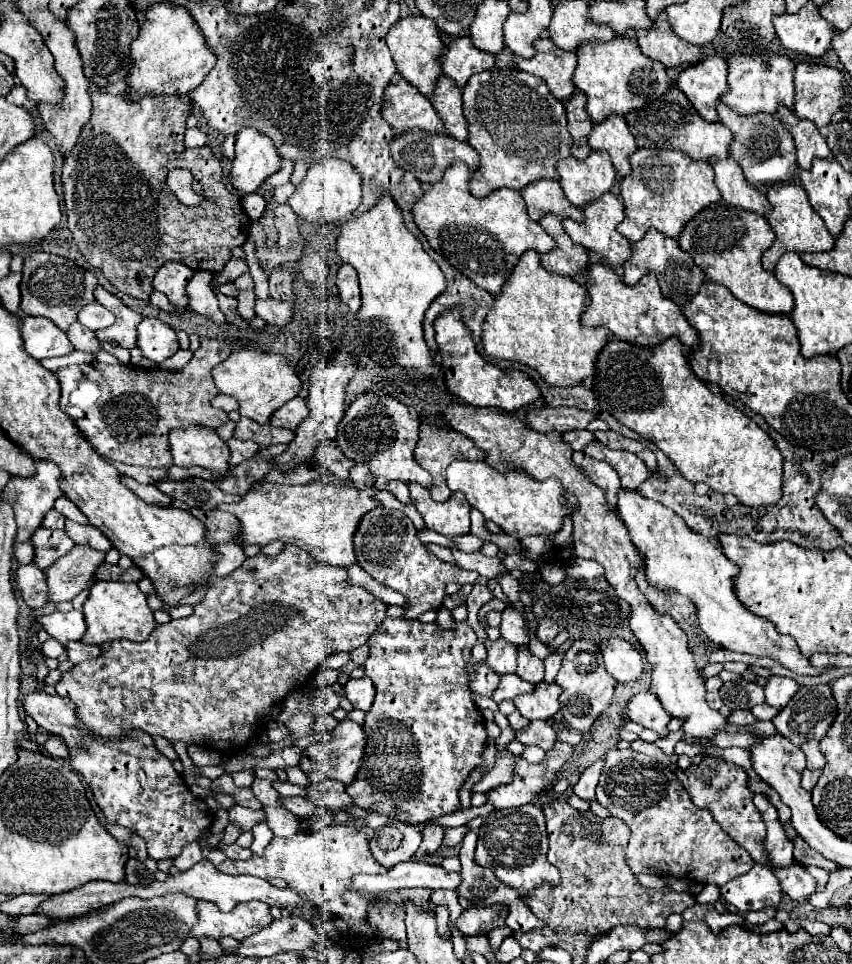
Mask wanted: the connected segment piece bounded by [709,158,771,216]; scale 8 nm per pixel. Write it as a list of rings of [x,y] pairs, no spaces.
[[[711,158],[709,164],[715,170],[715,184],[727,204],[761,216],[769,214],[771,204],[767,196],[759,188],[745,182],[741,166],[733,158],[727,158],[727,160]]]

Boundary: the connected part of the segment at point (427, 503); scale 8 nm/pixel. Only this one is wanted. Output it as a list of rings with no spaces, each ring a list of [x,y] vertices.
[[[409,484],[411,504],[423,516],[425,526],[443,534],[443,536],[457,536],[469,532],[469,502],[461,492],[453,492],[449,500],[435,502],[429,496],[429,490],[421,484]]]

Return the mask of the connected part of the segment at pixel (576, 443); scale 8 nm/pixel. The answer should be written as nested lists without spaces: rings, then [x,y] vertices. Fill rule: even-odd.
[[[577,430],[577,432],[563,432],[561,434],[563,438],[561,440],[565,440],[573,450],[583,450],[591,440],[593,440],[593,434],[589,432],[589,430]]]

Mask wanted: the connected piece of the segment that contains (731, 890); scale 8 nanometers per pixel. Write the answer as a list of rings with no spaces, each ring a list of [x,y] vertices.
[[[755,864],[745,876],[737,876],[720,888],[723,898],[739,908],[745,910],[761,910],[767,906],[779,906],[781,900],[781,886],[779,880],[773,876],[771,868]]]

